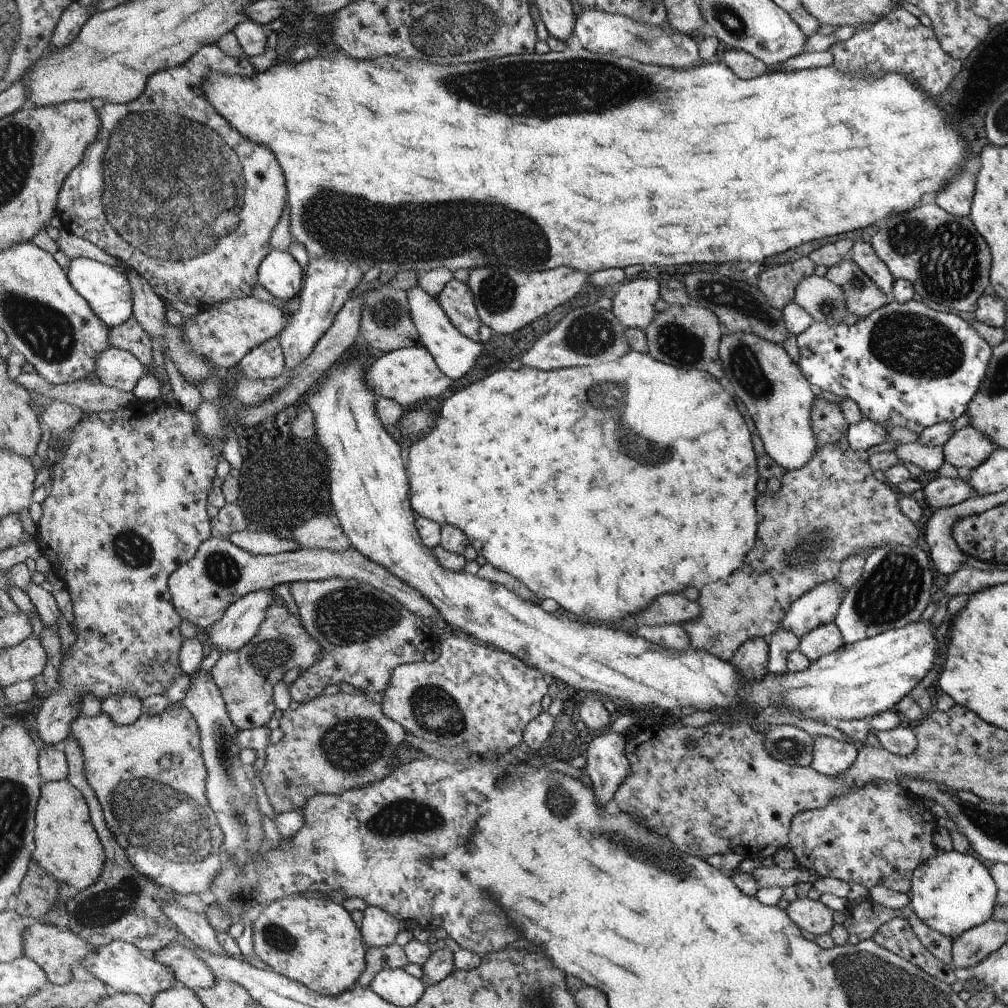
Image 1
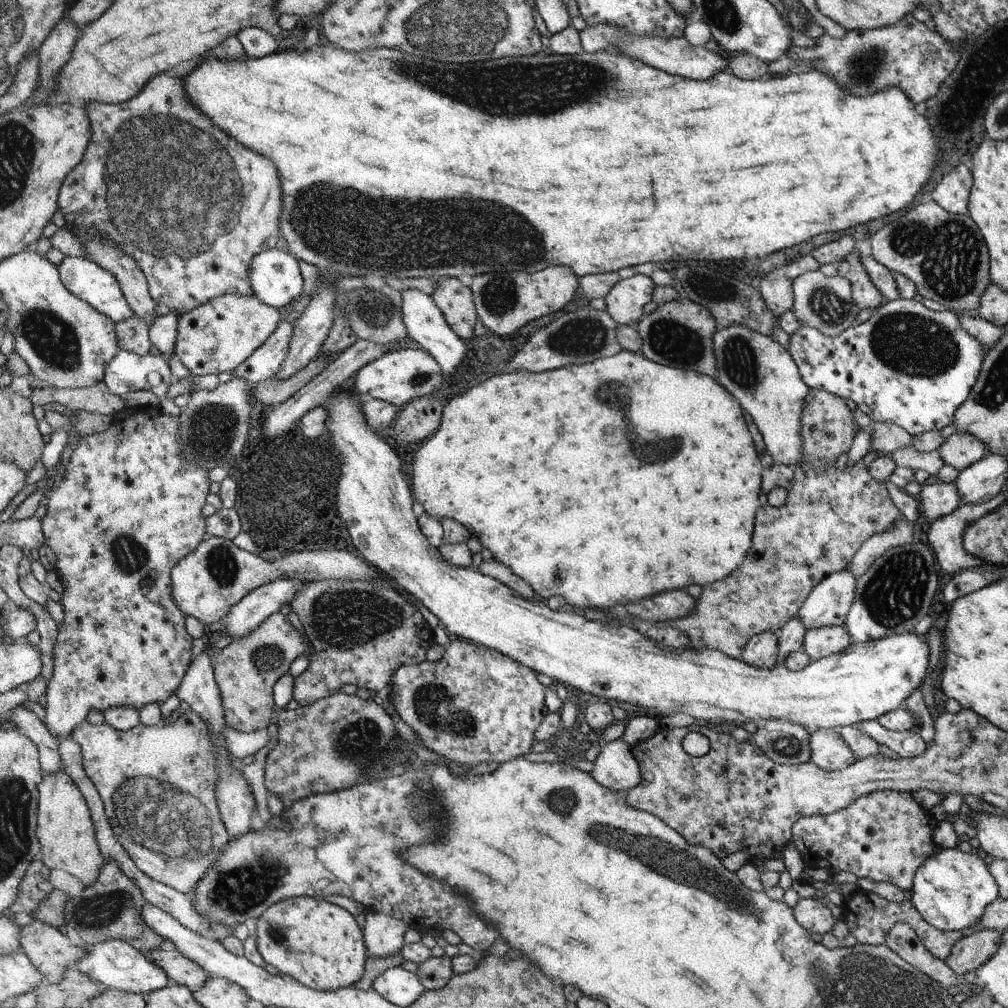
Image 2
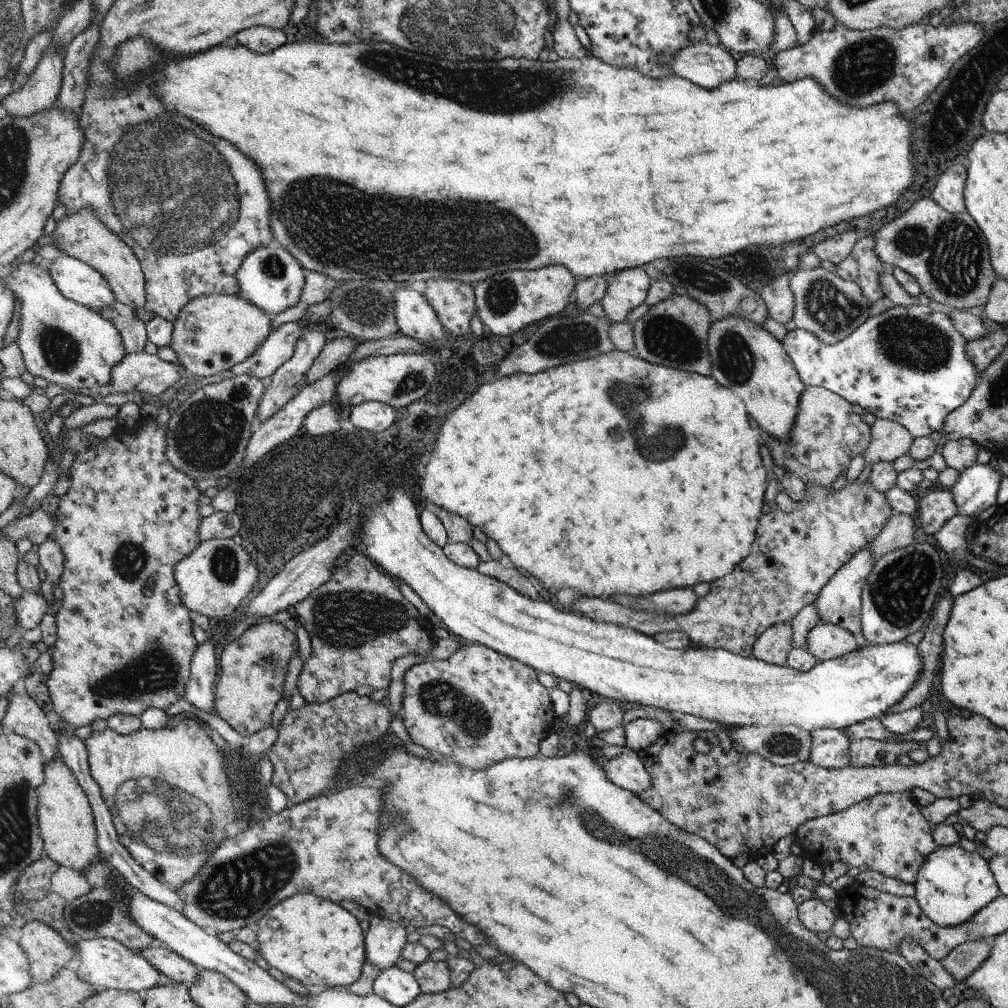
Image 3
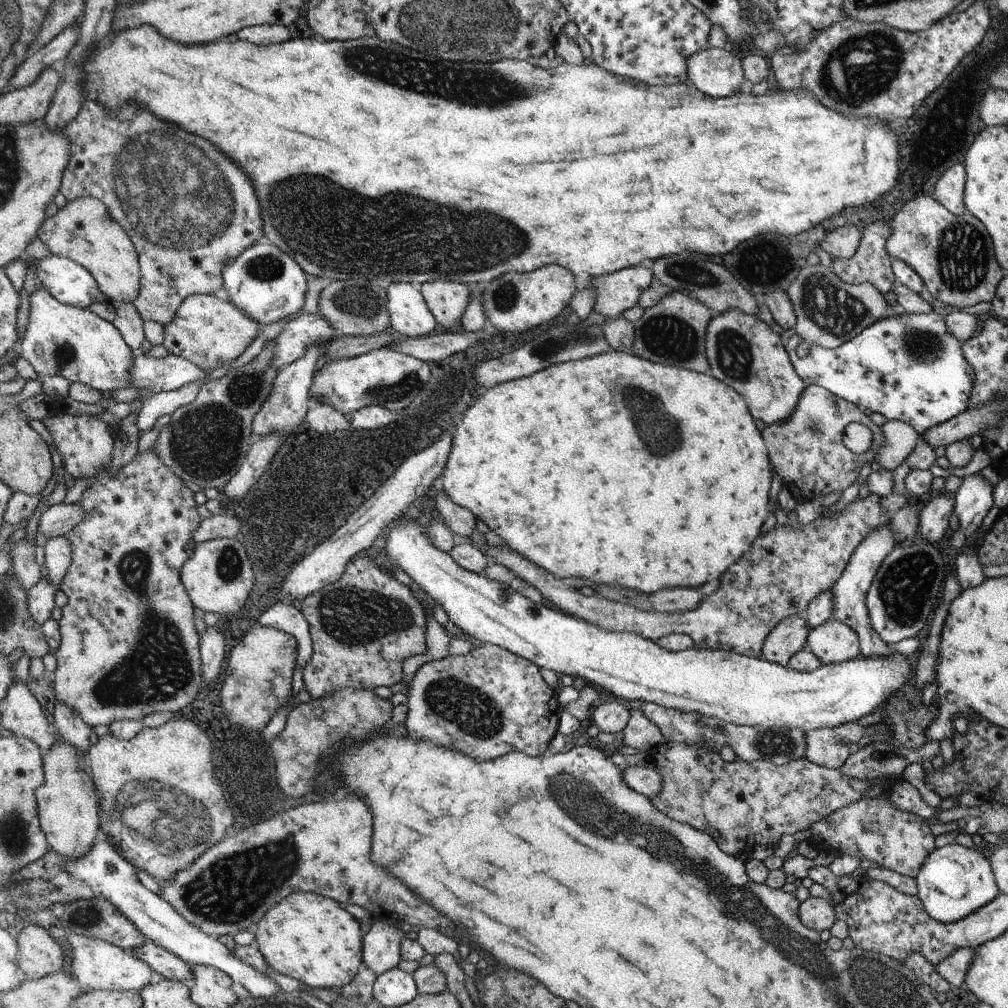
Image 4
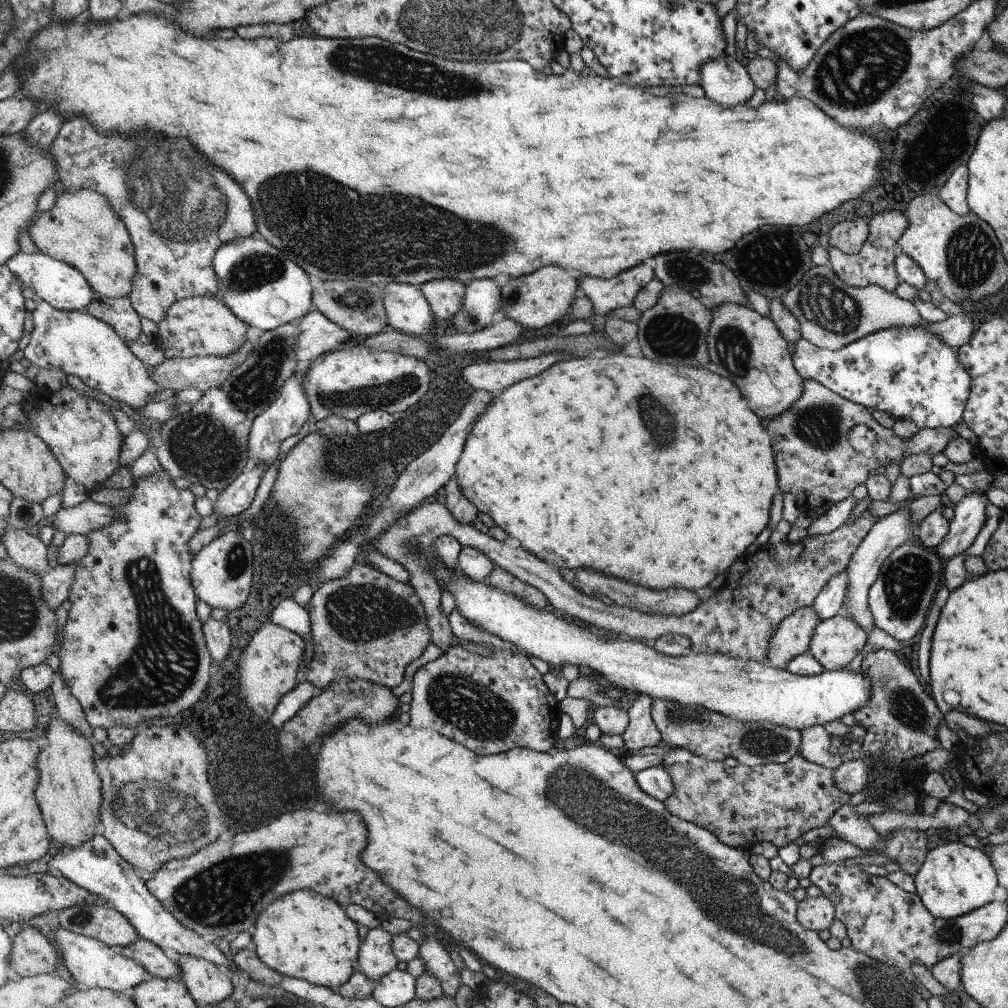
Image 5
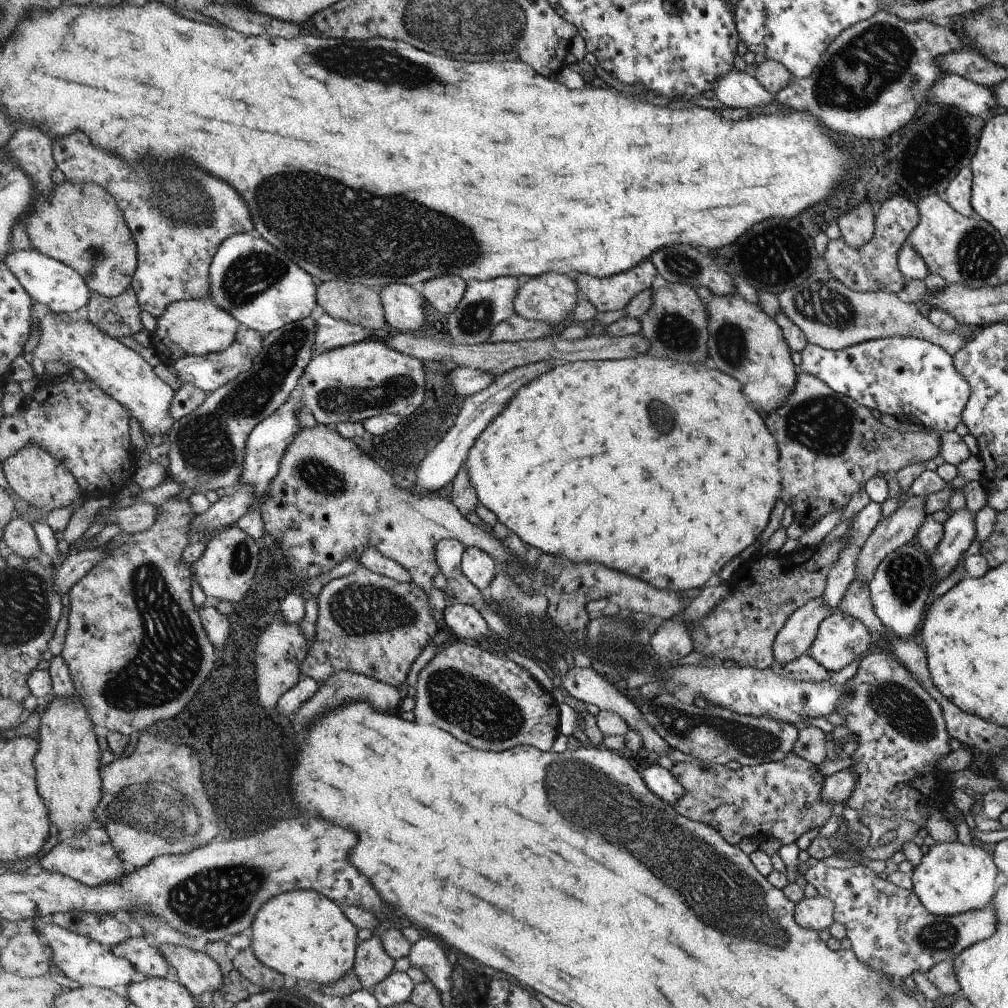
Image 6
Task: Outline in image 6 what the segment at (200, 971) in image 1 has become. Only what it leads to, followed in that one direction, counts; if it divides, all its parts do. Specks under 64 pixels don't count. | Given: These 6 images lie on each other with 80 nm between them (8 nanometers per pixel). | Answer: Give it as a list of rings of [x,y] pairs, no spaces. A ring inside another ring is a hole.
[[[128,937],[126,941],[110,948],[116,956],[130,960],[138,974],[145,977],[165,977],[168,974],[167,959],[158,948],[149,946],[142,937]]]

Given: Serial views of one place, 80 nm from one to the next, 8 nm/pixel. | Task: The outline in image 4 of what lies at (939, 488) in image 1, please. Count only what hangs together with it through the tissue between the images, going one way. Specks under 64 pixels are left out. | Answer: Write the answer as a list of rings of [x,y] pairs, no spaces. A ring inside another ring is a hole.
[[[944,491],[935,493],[924,503],[919,520],[920,540],[937,545],[947,533],[950,533],[948,517],[952,514],[954,503],[952,497]]]

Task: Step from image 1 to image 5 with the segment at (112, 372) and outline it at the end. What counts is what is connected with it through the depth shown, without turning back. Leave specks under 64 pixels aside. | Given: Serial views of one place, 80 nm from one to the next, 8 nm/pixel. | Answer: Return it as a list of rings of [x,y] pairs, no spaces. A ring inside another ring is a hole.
[[[244,341],[243,345],[235,350],[232,354],[226,356],[205,356],[192,358],[171,358],[166,359],[161,365],[155,366],[154,374],[150,375],[163,389],[172,388],[172,390],[183,391],[186,389],[195,388],[206,392],[208,389],[214,389],[223,384],[231,372],[240,365],[244,364],[250,352],[254,350],[250,341]]]

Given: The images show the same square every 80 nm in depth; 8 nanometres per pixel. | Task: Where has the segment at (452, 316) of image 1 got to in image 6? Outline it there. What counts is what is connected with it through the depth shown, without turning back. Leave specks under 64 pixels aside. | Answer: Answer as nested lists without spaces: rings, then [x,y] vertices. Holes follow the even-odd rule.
[[[455,274],[440,275],[419,286],[420,293],[432,307],[442,314],[450,314],[459,306],[466,292],[467,283]]]

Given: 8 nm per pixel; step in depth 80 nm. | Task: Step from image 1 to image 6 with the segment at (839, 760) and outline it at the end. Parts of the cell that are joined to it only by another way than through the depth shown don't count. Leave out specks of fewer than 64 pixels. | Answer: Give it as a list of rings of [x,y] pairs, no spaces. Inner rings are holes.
[[[812,723],[801,726],[794,752],[803,759],[808,759],[808,762],[819,766],[822,761],[828,760],[830,753],[826,750],[826,733]]]

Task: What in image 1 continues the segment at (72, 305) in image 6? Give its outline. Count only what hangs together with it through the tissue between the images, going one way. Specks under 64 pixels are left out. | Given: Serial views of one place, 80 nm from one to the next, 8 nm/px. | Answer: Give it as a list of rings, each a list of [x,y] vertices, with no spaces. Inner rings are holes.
[[[78,257],[70,261],[67,279],[87,299],[92,310],[110,328],[122,325],[133,316],[134,302],[131,297],[131,286],[126,275],[115,267],[85,257]]]

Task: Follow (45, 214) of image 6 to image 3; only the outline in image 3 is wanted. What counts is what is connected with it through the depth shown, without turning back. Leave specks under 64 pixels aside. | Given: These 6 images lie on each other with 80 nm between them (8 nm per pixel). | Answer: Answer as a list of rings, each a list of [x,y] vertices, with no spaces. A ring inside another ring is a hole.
[[[83,208],[71,215],[64,215],[56,222],[56,228],[50,235],[56,240],[57,248],[95,267],[109,283],[116,301],[133,306],[135,310],[144,309],[146,302],[145,276],[142,263],[135,251],[112,229],[109,229],[94,209]]]

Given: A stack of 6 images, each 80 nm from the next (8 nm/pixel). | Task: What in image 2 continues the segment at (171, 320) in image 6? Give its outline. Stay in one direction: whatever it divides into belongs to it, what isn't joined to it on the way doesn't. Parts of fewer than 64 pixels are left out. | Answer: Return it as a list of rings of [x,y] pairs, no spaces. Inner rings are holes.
[[[224,295],[178,315],[174,352],[194,376],[219,376],[247,361],[279,329],[283,317],[281,310],[268,306],[256,296]]]

